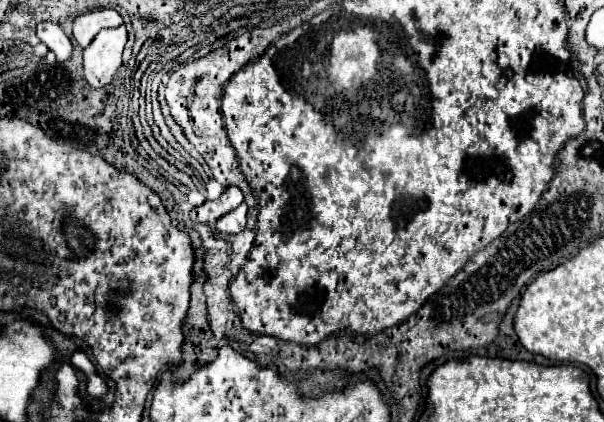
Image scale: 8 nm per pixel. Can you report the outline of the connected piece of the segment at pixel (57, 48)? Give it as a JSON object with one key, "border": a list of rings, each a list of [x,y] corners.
{"border":[[[39,23],[37,37],[41,39],[41,43],[45,43],[57,55],[59,61],[67,61],[67,57],[73,55],[73,43],[65,35],[61,25],[57,25],[57,23]]]}

